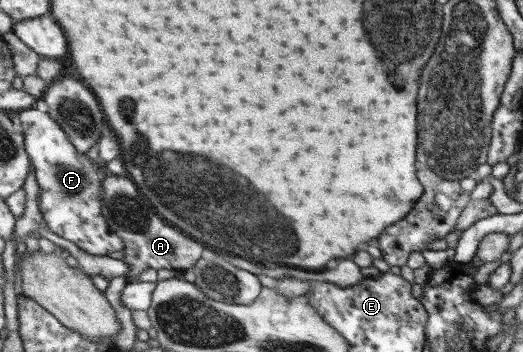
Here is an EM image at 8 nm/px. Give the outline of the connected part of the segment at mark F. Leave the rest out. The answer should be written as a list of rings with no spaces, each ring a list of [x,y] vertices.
[[[34,106],[18,112],[18,118],[25,130],[25,145],[32,157],[39,186],[38,205],[48,228],[90,254],[104,256],[108,252],[123,250],[124,241],[112,232],[103,213],[103,180],[109,174],[105,166],[100,169],[76,149],[67,132],[49,112],[40,112]]]

